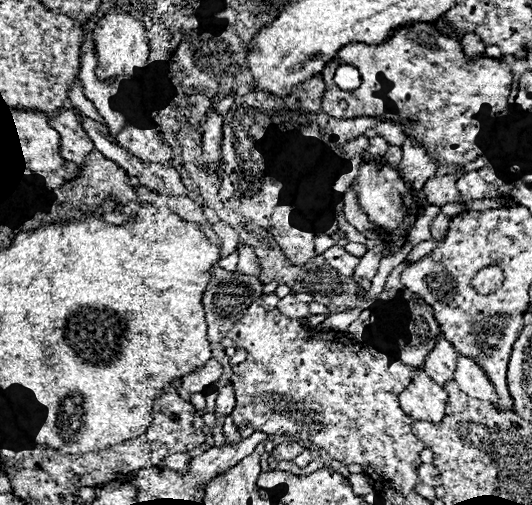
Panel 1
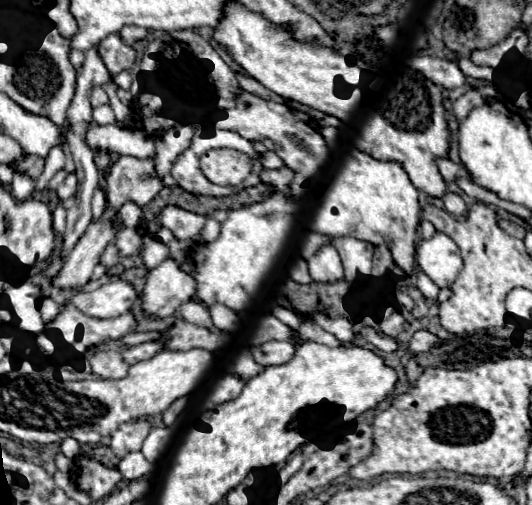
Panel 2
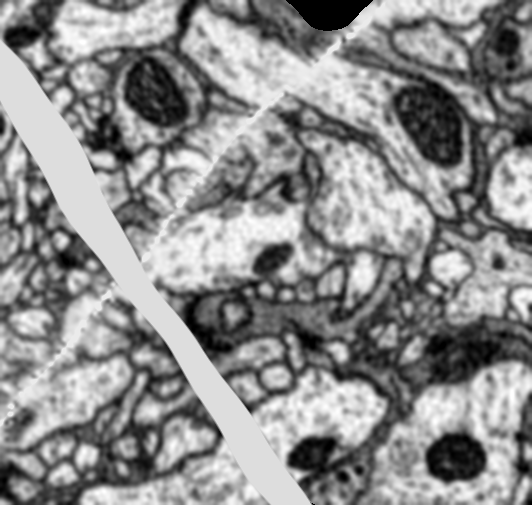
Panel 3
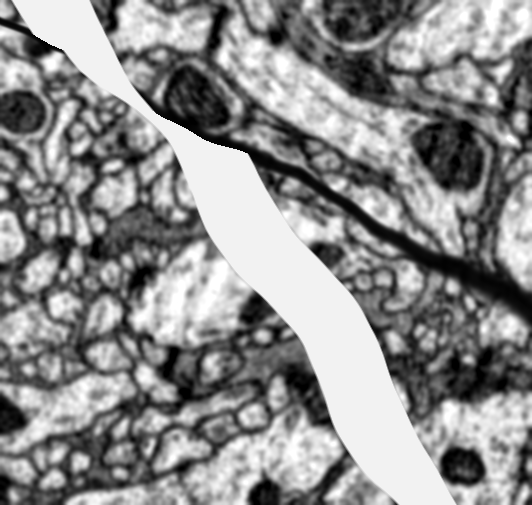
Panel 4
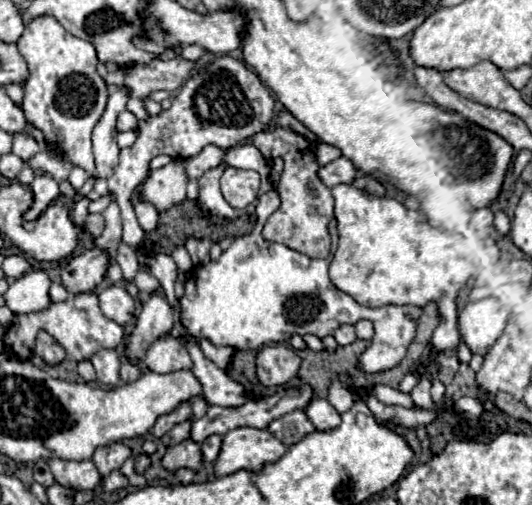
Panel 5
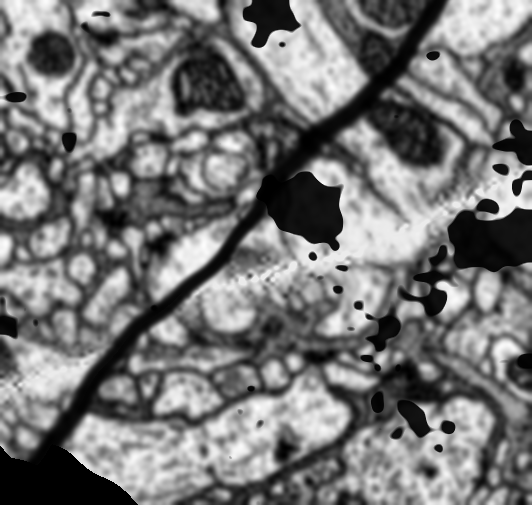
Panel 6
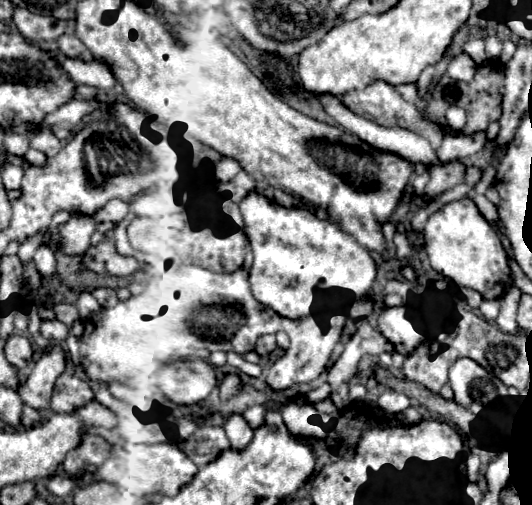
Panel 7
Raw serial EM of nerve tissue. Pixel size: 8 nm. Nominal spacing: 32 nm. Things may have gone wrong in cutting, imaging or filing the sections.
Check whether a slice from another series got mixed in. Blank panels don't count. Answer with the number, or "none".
1

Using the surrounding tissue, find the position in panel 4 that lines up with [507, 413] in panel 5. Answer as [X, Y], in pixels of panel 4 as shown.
[506, 364]

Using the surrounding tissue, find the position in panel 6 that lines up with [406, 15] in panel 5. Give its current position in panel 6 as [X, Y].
[401, 18]

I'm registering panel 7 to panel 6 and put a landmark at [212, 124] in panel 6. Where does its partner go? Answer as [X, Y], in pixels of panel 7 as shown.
[126, 189]

